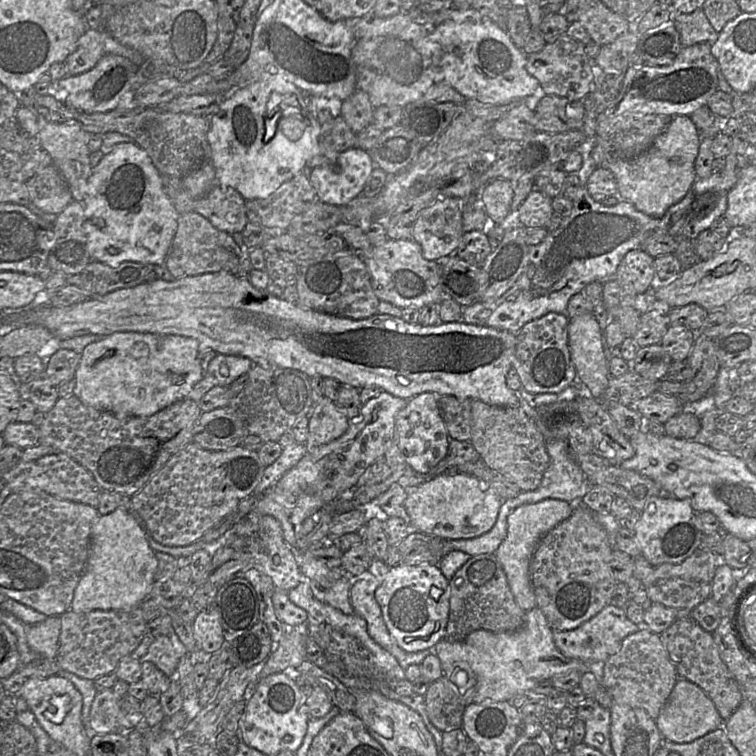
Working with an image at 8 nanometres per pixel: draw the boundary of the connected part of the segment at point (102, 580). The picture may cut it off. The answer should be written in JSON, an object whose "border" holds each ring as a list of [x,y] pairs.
{"border":[[[117,508],[109,514],[99,515],[92,528],[89,555],[70,610],[81,613],[139,608],[152,589],[156,570],[155,553],[131,510]]]}

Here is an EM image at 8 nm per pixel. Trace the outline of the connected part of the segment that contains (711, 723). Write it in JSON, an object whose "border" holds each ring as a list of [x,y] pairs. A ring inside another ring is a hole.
{"border":[[[680,678],[656,719],[657,727],[663,739],[676,743],[692,742],[723,726],[724,722],[714,703],[705,692],[696,684]]]}

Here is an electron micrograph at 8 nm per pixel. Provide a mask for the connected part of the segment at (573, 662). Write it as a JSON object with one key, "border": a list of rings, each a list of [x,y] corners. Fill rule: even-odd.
{"border":[[[535,607],[526,611],[523,626],[513,632],[494,633],[477,630],[469,634],[463,641],[449,642],[440,640],[434,651],[439,660],[443,675],[453,683],[450,677],[454,667],[468,664],[478,679],[478,690],[472,703],[483,701],[509,701],[518,694],[530,693],[539,682],[551,680],[554,676],[577,670],[581,674],[592,671],[598,683],[602,682],[602,665],[604,663],[584,663],[578,659],[564,656],[556,647],[553,630],[549,626],[543,612]]]}

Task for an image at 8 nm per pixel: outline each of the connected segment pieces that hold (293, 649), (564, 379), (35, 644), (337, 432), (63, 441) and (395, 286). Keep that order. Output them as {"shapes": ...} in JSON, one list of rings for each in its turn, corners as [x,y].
{"shapes":[[[[308,623],[290,628],[287,637],[280,642],[277,650],[270,653],[257,680],[250,680],[242,699],[249,701],[260,681],[268,676],[281,673],[288,667],[298,668],[306,660],[306,641],[309,636]]],[[[548,313],[525,324],[516,334],[512,369],[519,376],[524,390],[533,394],[560,394],[577,379],[568,344],[569,317],[563,313]]],[[[49,616],[40,623],[29,626],[27,642],[37,654],[47,659],[55,659],[61,630],[60,616]]],[[[324,397],[316,403],[309,419],[309,433],[304,443],[306,452],[327,444],[342,436],[351,421],[330,398]]],[[[75,395],[59,397],[45,415],[40,416],[38,427],[42,445],[56,448],[87,469],[102,491],[120,493],[131,498],[180,449],[194,441],[198,420],[202,414],[199,403],[186,397],[145,417],[117,416],[83,404]]],[[[386,239],[371,245],[364,255],[364,262],[380,301],[389,302],[400,309],[420,309],[451,298],[444,294],[441,262],[426,259],[421,247],[411,239]]]]}

